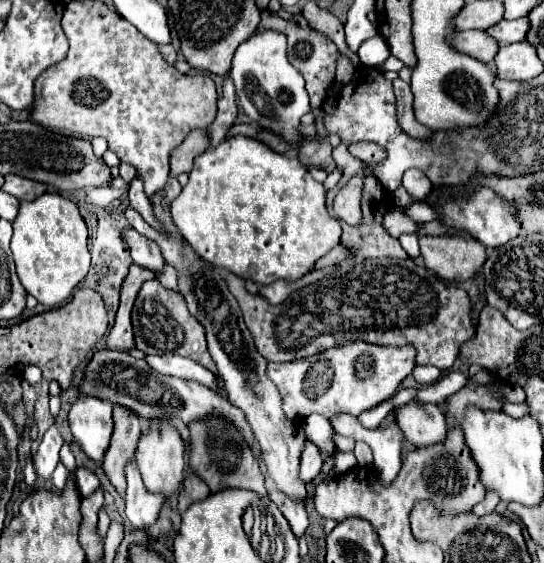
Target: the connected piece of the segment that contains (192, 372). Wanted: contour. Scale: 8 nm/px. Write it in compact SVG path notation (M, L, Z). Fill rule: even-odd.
M147 355L147 363L159 371L161 375L171 375L187 381L197 381L203 383L205 387L211 387L219 391L219 383L215 383L215 373L203 367L201 363L195 363L187 357L179 355Z

